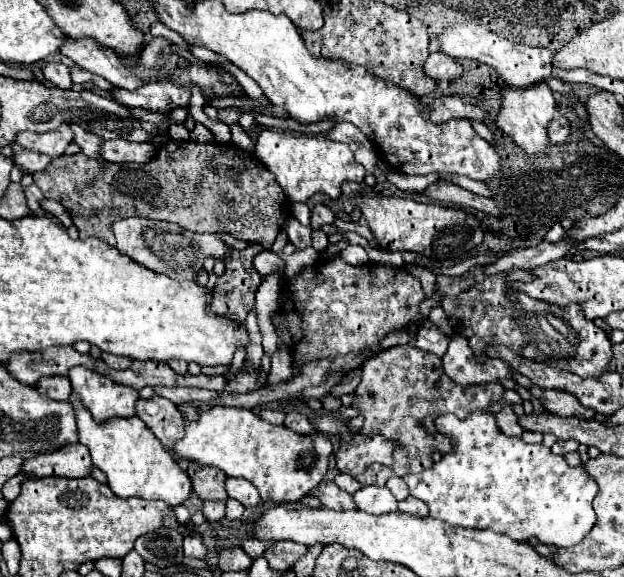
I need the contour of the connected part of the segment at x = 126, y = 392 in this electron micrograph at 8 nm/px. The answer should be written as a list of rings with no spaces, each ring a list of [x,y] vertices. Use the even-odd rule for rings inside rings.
[[[83,366],[69,370],[69,380],[73,392],[81,398],[83,406],[91,412],[93,420],[103,424],[111,418],[131,418],[135,416],[137,390],[123,384],[111,382],[111,378],[101,376]]]

